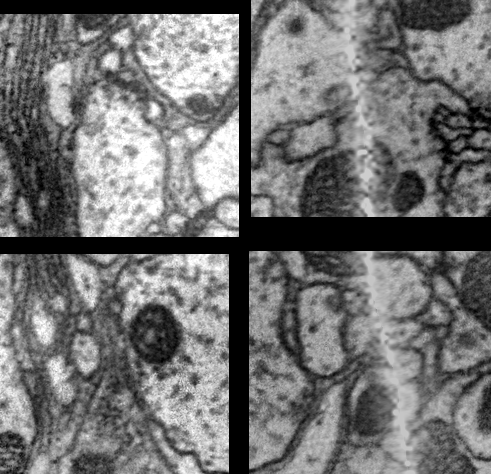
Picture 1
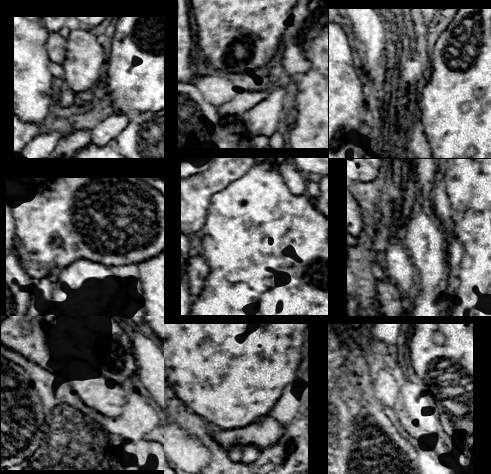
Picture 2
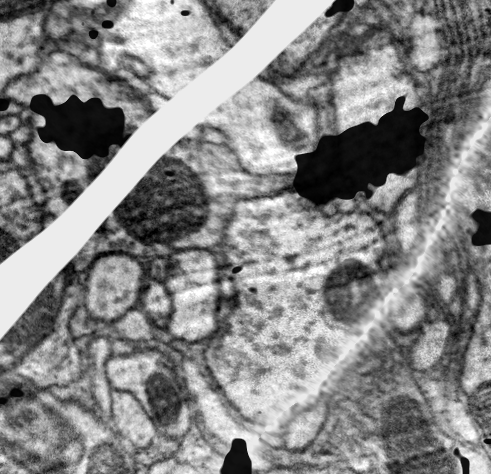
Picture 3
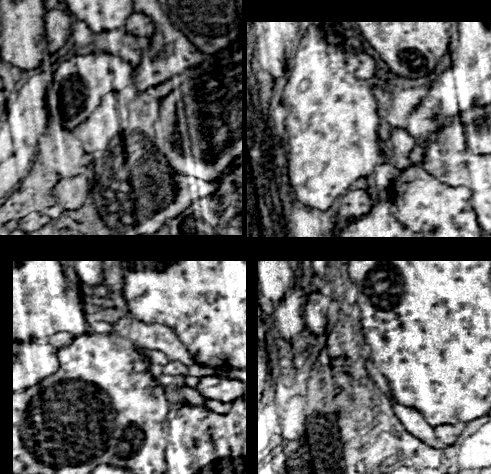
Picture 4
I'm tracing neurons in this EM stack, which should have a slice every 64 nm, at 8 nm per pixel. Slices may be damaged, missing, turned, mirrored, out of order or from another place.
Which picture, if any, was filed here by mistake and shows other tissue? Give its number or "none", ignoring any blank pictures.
none

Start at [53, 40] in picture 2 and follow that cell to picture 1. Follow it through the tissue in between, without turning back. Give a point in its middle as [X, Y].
[390, 34]

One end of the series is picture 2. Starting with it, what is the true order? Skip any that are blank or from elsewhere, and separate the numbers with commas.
2, 4, 1, 3

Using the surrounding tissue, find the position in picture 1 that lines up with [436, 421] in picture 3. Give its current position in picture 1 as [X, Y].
[60, 468]

